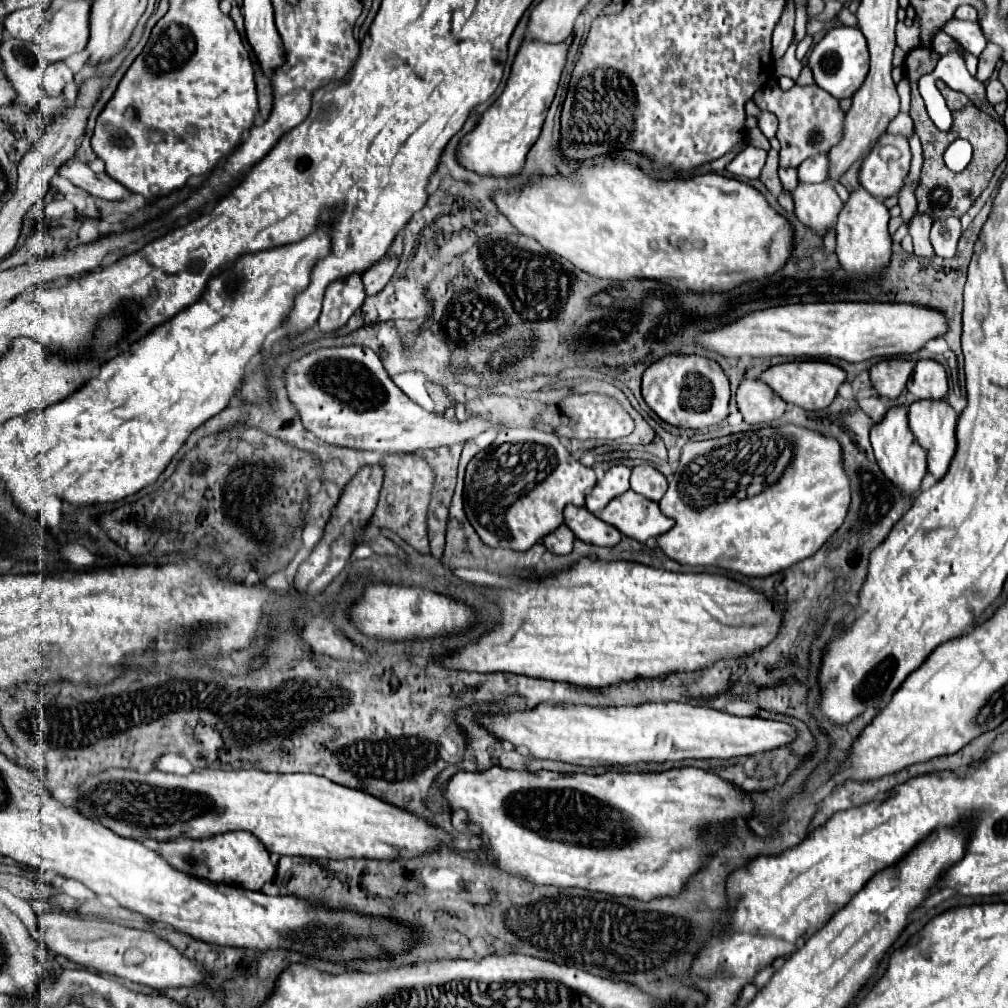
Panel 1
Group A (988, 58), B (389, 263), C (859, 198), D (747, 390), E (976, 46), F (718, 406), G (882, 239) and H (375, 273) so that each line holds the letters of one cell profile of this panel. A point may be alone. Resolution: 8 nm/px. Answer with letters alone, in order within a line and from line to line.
A
B H
C G
D
E
F

